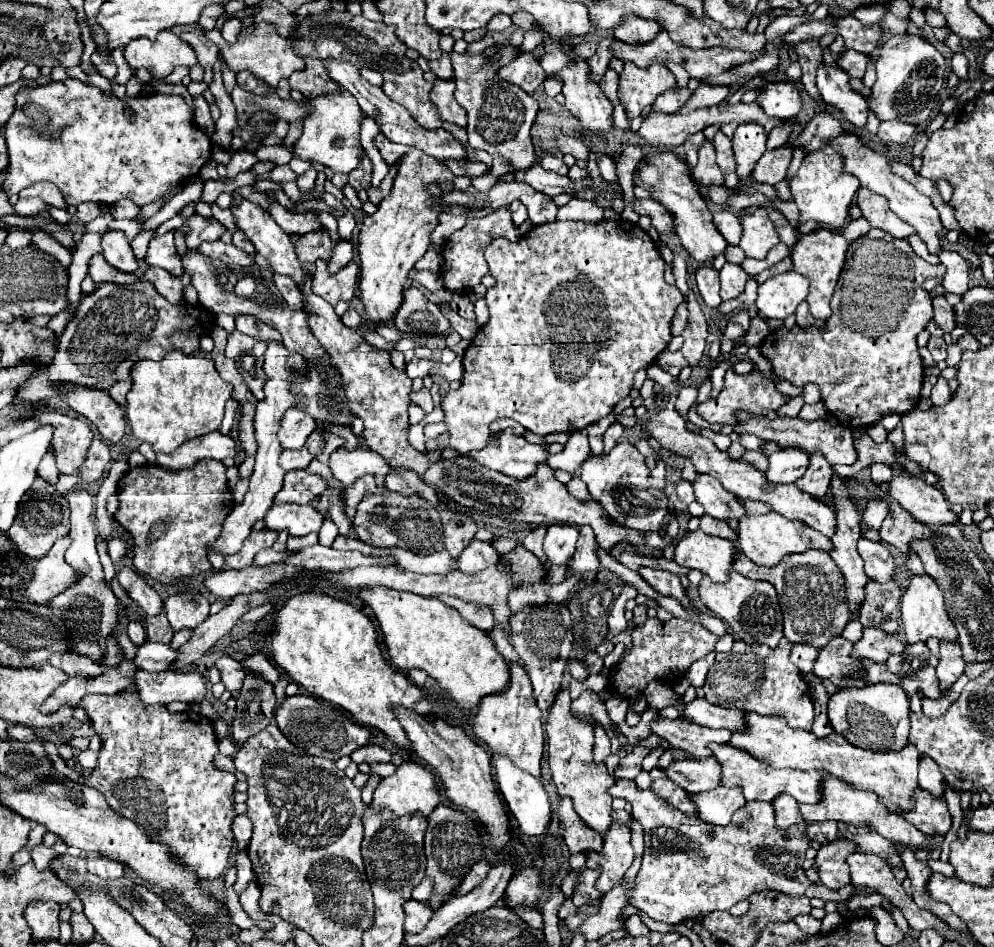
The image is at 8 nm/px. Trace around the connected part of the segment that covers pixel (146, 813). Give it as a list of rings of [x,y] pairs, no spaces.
[[[118,692],[114,696],[88,694],[78,704],[90,718],[96,734],[102,738],[102,748],[98,752],[98,766],[86,778],[86,784],[100,790],[114,812],[136,822],[148,840],[166,844],[172,856],[184,866],[192,868],[198,880],[216,880],[224,874],[228,866],[230,852],[234,848],[232,820],[234,812],[234,784],[236,776],[232,772],[216,770],[212,764],[218,752],[218,738],[214,734],[212,722],[196,712],[170,714],[166,708],[142,704],[138,692]]]

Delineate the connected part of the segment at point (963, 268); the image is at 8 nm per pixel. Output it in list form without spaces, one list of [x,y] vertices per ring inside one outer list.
[[[942,252],[940,262],[946,266],[946,274],[942,278],[944,292],[962,296],[970,288],[970,264],[958,252]]]

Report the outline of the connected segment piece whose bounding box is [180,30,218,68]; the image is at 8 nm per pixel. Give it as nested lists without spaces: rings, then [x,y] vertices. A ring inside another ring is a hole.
[[[194,30],[194,32],[188,32],[188,34],[182,34],[180,38],[184,38],[196,52],[196,58],[198,58],[198,64],[202,68],[206,66],[212,66],[216,60],[218,60],[218,46],[212,44],[202,30]]]

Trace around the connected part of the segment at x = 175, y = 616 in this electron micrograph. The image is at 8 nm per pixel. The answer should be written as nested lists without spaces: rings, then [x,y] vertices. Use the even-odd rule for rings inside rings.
[[[172,594],[164,600],[164,614],[174,632],[182,628],[196,628],[208,618],[210,602],[202,594]]]

